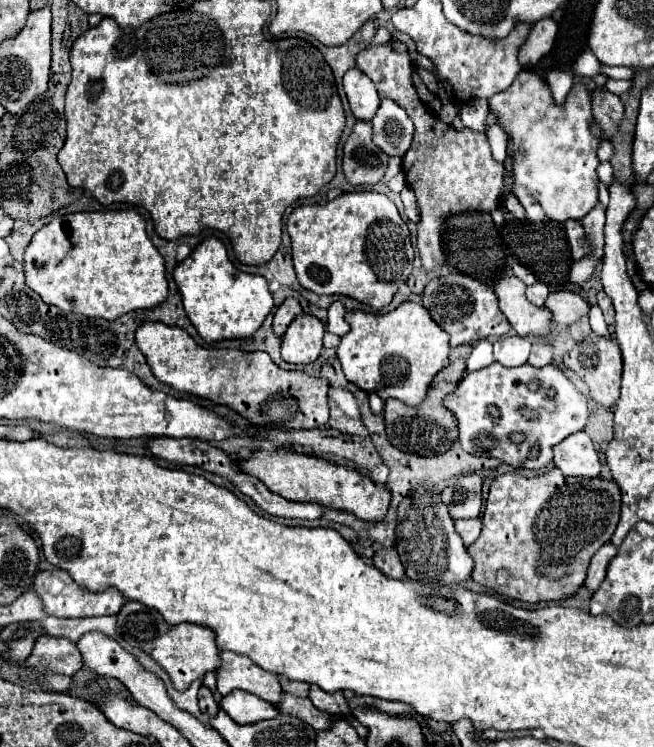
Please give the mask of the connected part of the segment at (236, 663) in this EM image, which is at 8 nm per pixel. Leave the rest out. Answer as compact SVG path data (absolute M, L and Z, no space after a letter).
M221 652L221 668L217 672L217 690L221 696L227 696L231 690L251 692L273 706L281 704L281 684L277 674L259 668L247 656L235 652Z

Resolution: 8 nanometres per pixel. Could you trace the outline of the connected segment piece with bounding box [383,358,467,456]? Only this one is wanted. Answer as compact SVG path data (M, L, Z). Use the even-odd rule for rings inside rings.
M463 358L451 362L447 368L443 368L435 376L433 386L429 388L429 394L421 402L421 406L407 406L399 400L385 402L383 418L387 424L387 438L395 448L399 448L401 452L417 454L417 456L435 456L435 454L447 452L451 448L451 444L457 442L457 420L447 408L443 408L443 400L449 392L455 390L457 382L463 378L465 370L467 370L467 362Z

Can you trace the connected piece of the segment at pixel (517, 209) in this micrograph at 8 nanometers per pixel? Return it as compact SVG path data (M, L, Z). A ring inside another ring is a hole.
M509 194L509 196L505 198L505 208L507 208L507 212L511 212L515 218L525 220L525 210L523 210L523 206L519 204L519 200L517 200L513 194Z

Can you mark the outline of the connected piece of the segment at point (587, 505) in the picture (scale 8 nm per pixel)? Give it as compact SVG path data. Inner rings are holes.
M557 468L533 478L519 474L497 476L491 484L485 502L483 532L469 546L469 554L475 562L471 578L499 594L529 604L571 598L587 578L587 564L591 556L605 542L611 540L619 522L619 514L621 514L621 490L613 480L567 478ZM501 568L509 574L505 586L497 584L497 570Z

